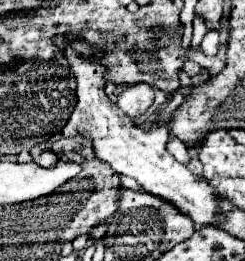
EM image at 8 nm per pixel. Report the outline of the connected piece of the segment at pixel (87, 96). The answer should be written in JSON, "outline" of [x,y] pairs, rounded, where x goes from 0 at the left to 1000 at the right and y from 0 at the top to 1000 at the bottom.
{"outline":[[[233,130],[216,146],[216,169],[241,176],[298,261],[306,307],[314,307],[314,406],[273,460],[265,490],[249,498],[257,521],[306,521],[331,513],[380,544],[380,575],[396,605],[453,628],[469,659],[518,667],[551,682],[600,736],[714,782],[747,820],[780,828],[796,858],[878,858],[878,805],[894,805],[894,774],[878,774],[878,743],[861,743],[861,713],[845,713],[837,682],[780,667],[755,628],[731,628],[673,567],[690,487],[584,490],[551,483],[527,452],[502,452],[494,421],[437,375],[429,360],[429,284],[437,253],[412,245],[412,222],[429,199],[355,161],[347,146],[282,146],[265,130]]]}

